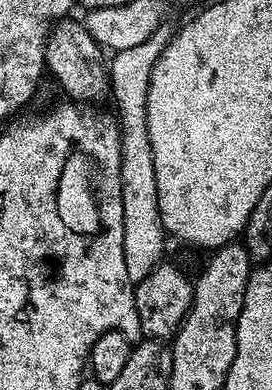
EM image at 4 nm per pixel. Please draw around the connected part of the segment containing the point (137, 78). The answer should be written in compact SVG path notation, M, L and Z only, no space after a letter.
M163 25L152 33L146 41L140 41L133 49L115 51L108 59L108 74L110 76L109 94L114 95L118 102L116 118L122 130L122 160L120 161L120 193L124 201L124 269L128 269L131 283L137 285L141 279L148 277L152 269L156 269L163 262L168 236L162 230L160 209L158 208L158 194L156 193L156 165L152 161L152 141L148 137L148 85L152 77L152 69L160 57L160 53L170 42L171 28Z

